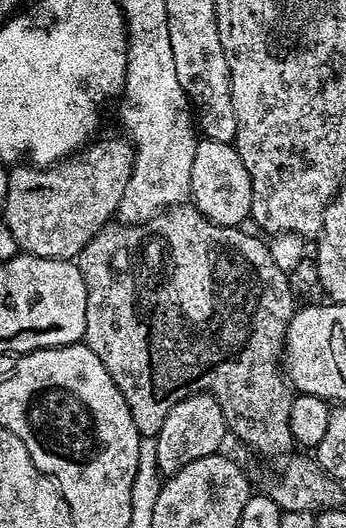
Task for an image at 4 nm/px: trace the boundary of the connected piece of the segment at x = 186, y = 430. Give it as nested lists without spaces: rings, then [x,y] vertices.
[[[193,392],[191,396],[182,398],[166,414],[166,422],[162,422],[162,430],[154,437],[158,454],[158,470],[160,476],[173,476],[182,466],[190,466],[198,458],[215,456],[221,451],[224,436],[229,435],[228,423],[222,414],[222,406],[208,392]]]

